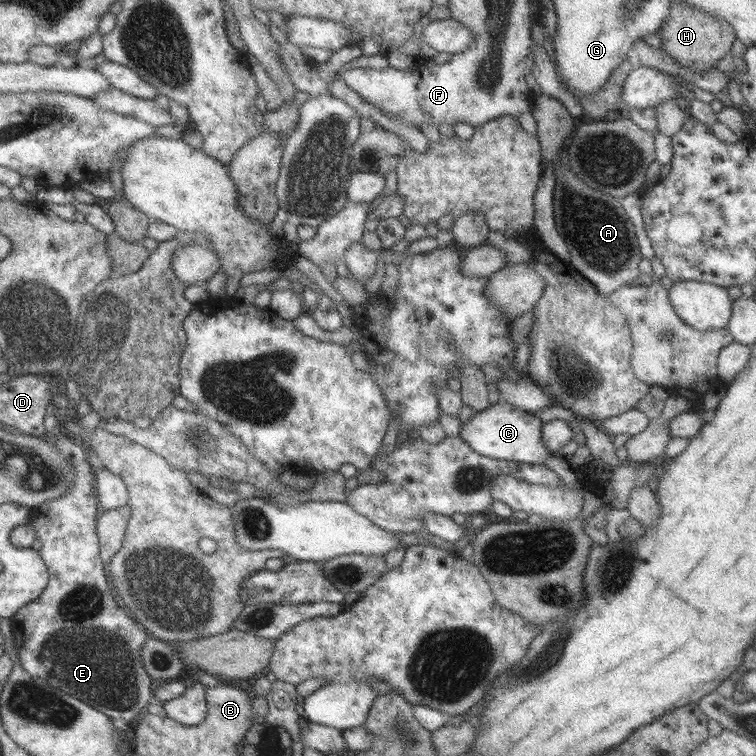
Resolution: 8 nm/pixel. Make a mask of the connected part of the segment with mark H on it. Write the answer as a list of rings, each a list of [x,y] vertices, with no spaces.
[[[682,2],[671,3],[664,24],[657,34],[660,36],[660,48],[663,52],[683,68],[699,71],[708,71],[720,58],[729,54],[731,43],[736,38],[734,30],[724,20],[713,18]]]

